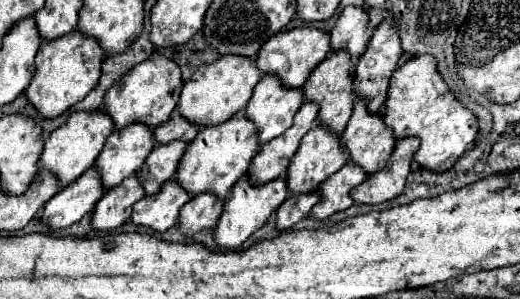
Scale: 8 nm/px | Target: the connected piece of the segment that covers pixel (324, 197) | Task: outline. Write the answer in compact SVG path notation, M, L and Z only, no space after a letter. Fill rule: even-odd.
M346 163L338 173L334 173L330 179L326 179L326 183L322 183L322 187L318 189L320 193L320 201L314 205L312 209L312 217L316 221L322 221L338 211L344 211L348 207L354 205L350 191L360 185L366 179L366 173L356 167L354 163Z

